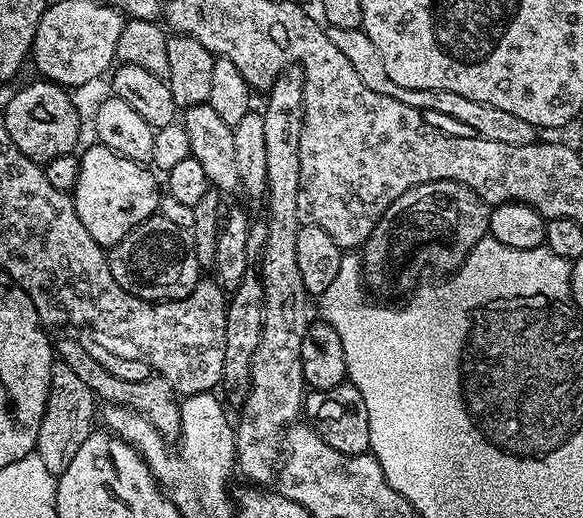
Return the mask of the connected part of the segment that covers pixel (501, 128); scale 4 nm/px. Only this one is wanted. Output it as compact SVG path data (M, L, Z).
M329 27L328 33L335 49L339 49L339 53L343 53L343 57L347 57L347 61L351 61L351 69L355 69L355 73L359 73L359 81L363 81L363 85L367 85L367 89L380 95L395 97L395 101L403 101L403 105L416 107L422 113L434 111L437 115L446 115L447 118L462 123L465 126L462 128L468 129L482 139L503 141L503 145L531 145L538 142L538 128L523 121L523 117L515 117L515 113L506 113L503 109L495 109L491 105L471 101L471 97L459 97L459 93L428 91L427 89L416 91L415 89L403 89L403 85L395 85L395 81L391 81L391 77L387 77L387 69L383 69L379 49L375 49L375 45L371 45L371 37L367 37L367 33L360 27L355 29Z

